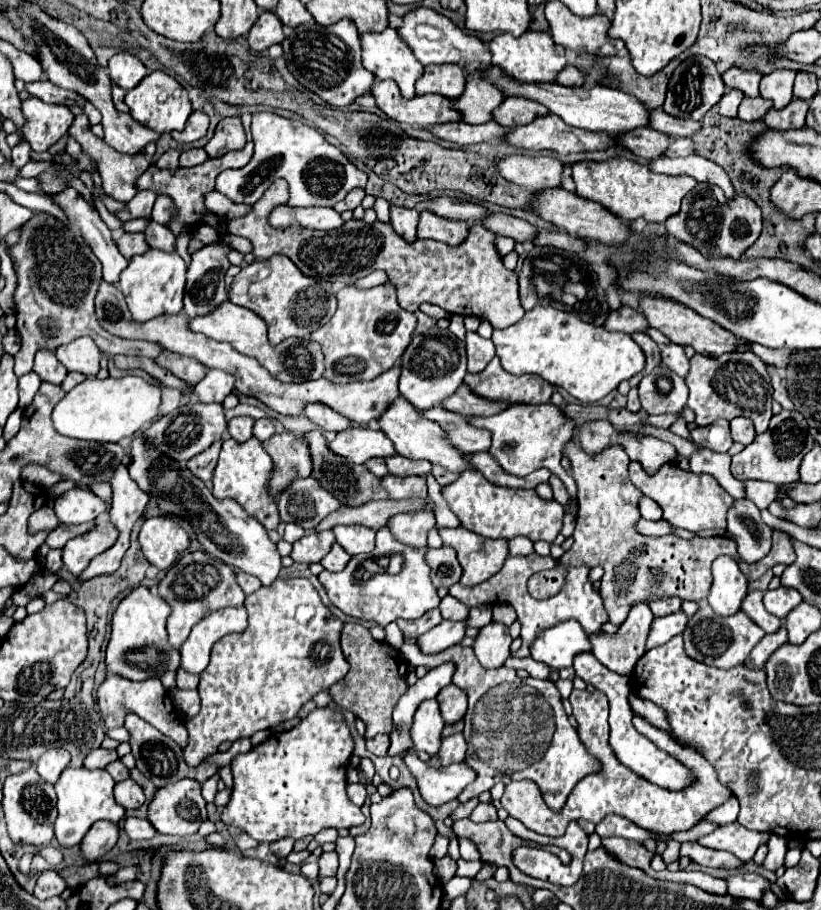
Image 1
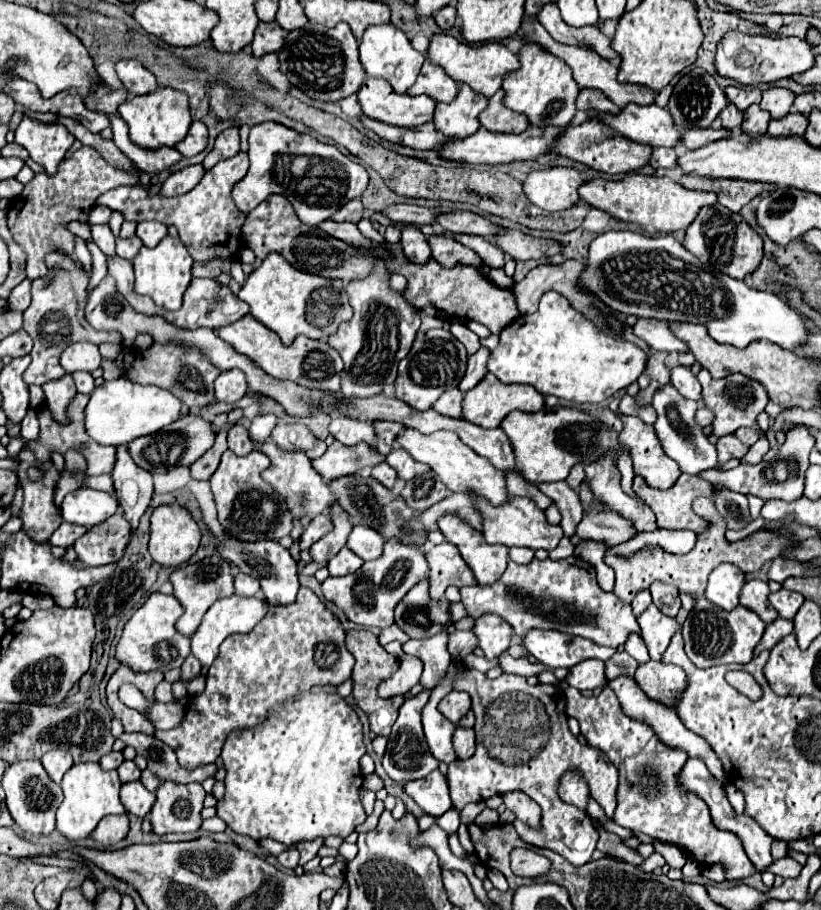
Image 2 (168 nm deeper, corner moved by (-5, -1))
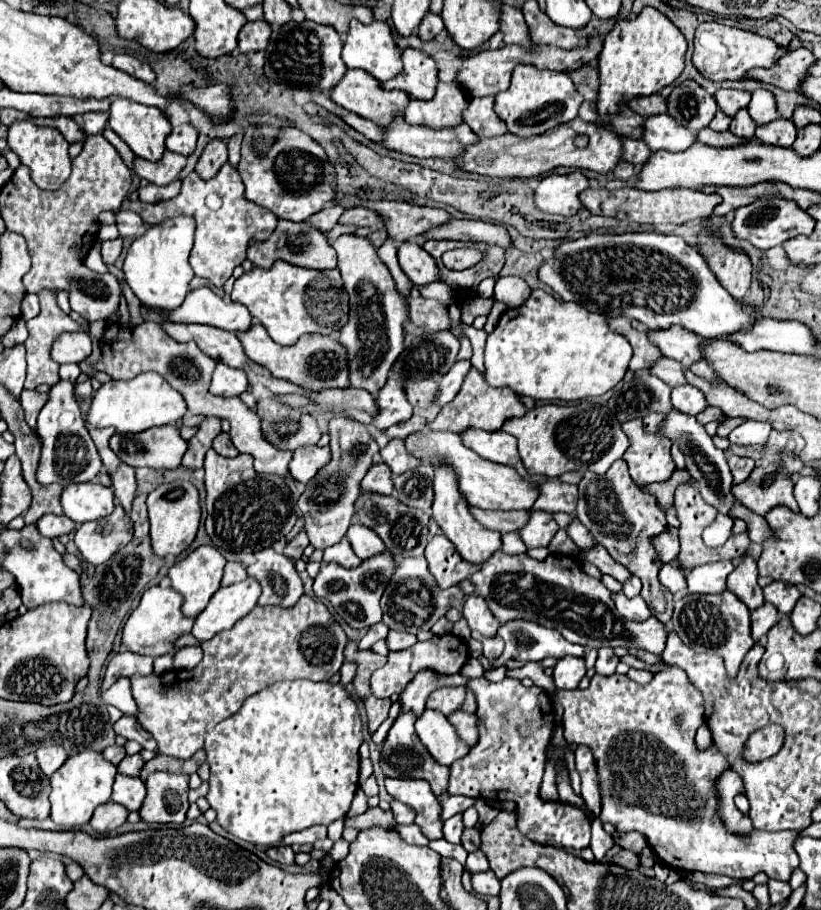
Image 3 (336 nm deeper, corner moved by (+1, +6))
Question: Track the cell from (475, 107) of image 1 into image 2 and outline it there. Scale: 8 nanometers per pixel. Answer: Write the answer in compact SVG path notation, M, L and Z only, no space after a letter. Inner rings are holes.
M459 84L459 94L451 104L437 104L433 112L435 130L447 138L467 138L479 128L479 112L487 108L487 98Z

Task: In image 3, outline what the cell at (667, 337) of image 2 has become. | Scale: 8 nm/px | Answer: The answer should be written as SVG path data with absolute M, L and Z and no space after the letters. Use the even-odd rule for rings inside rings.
M671 325L669 329L657 329L657 333L649 333L649 341L653 341L663 355L677 359L685 367L701 359L699 345L703 339L695 333L689 333L687 329L681 329L679 325Z

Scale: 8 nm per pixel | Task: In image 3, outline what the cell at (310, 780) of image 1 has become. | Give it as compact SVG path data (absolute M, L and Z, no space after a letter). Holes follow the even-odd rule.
M295 679L295 681L277 681L273 685L269 685L267 689L247 697L243 701L243 707L227 717L225 721L221 721L217 727L213 727L207 733L205 739L205 751L207 751L207 763L211 765L211 789L207 793L207 801L209 805L217 811L217 823L227 829L231 835L243 839L243 841L251 841L255 845L267 845L267 847L275 847L281 843L281 837L287 833L295 833L295 831L303 831L311 825L331 825L337 819L345 819L353 801L353 795L359 787L359 745L363 743L363 735L361 735L361 717L359 717L359 709L357 703L351 699L351 695L337 683L313 683L307 679Z

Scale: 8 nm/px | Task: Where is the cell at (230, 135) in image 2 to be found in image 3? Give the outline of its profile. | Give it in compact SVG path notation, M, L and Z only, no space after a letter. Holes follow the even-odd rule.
M213 139L205 147L203 155L199 157L195 171L199 173L199 177L211 179L225 161L227 161L227 141L225 139Z

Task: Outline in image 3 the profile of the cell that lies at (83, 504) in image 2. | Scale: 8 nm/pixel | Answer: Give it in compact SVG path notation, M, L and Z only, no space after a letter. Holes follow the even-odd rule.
M71 483L61 495L63 511L75 523L87 523L109 515L115 507L111 487L97 483Z

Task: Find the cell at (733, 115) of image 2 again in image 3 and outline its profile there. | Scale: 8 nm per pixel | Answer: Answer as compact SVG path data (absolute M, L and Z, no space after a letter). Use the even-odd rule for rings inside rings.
M719 111L719 113L713 117L713 121L709 123L709 127L715 129L715 131L727 131L727 129L729 129L729 123L731 123L731 117L725 115L723 111Z

